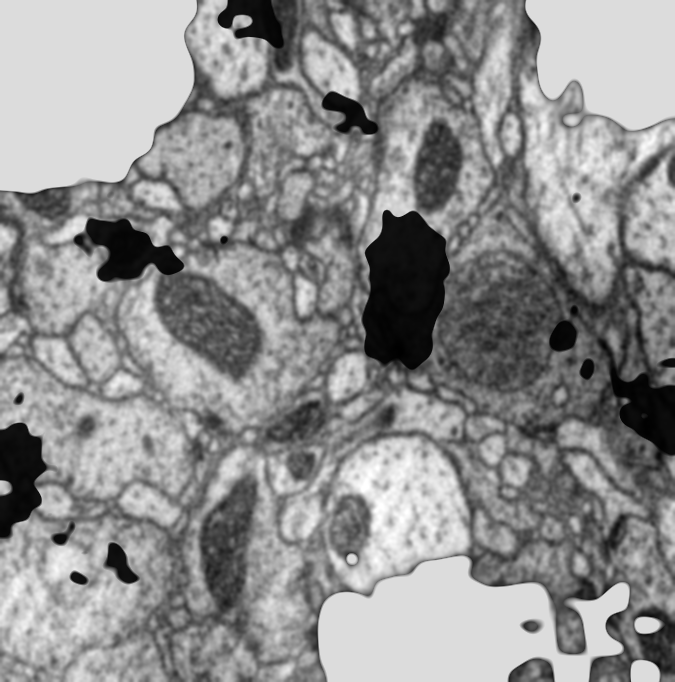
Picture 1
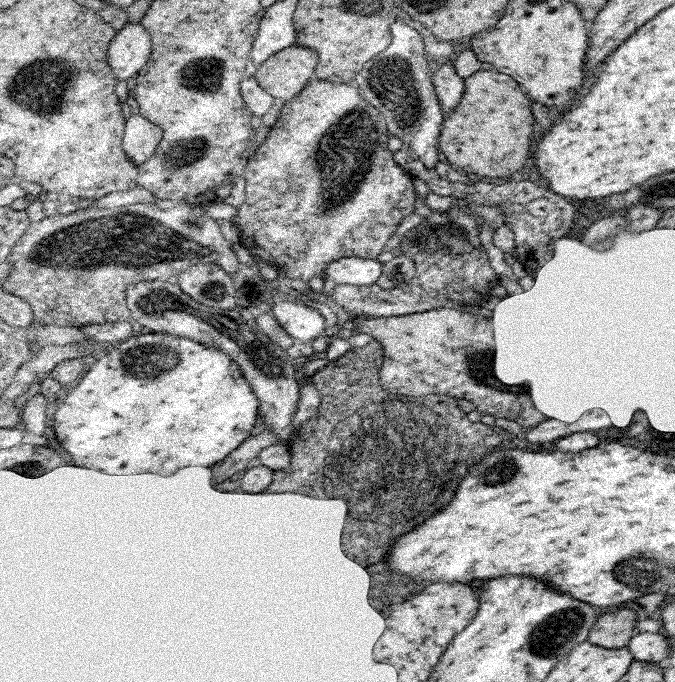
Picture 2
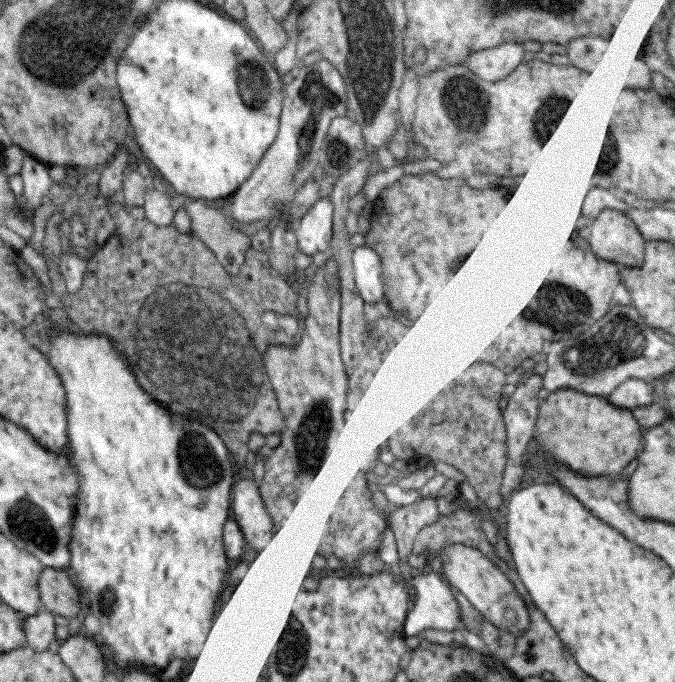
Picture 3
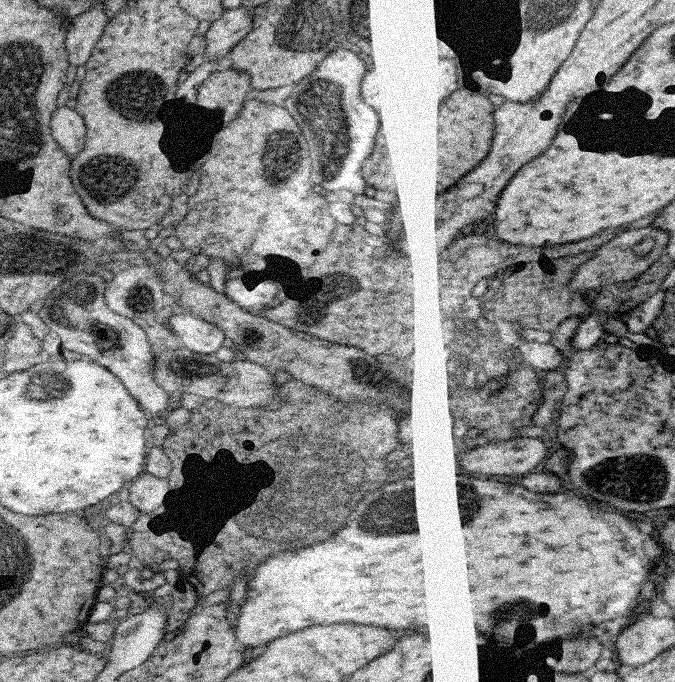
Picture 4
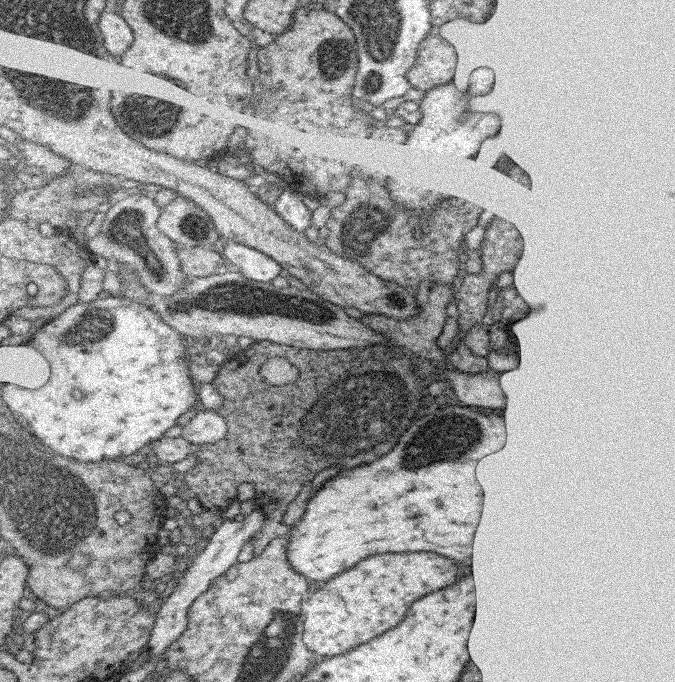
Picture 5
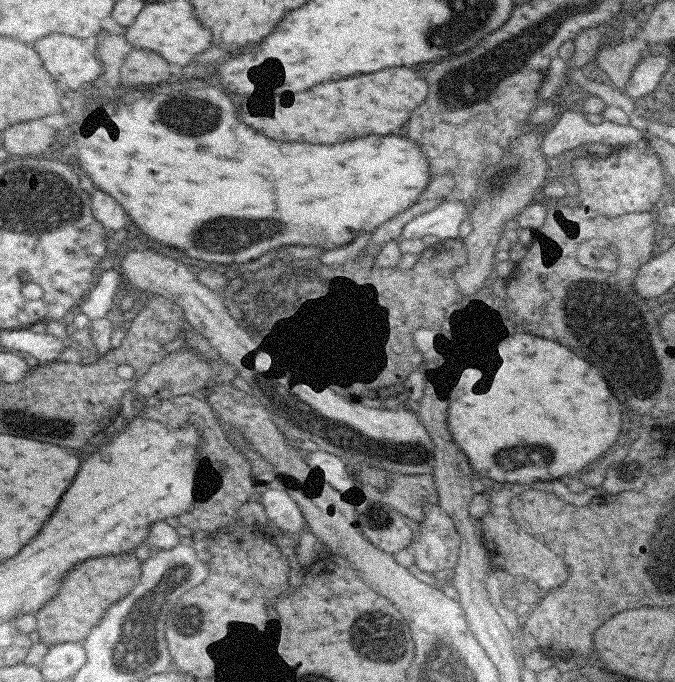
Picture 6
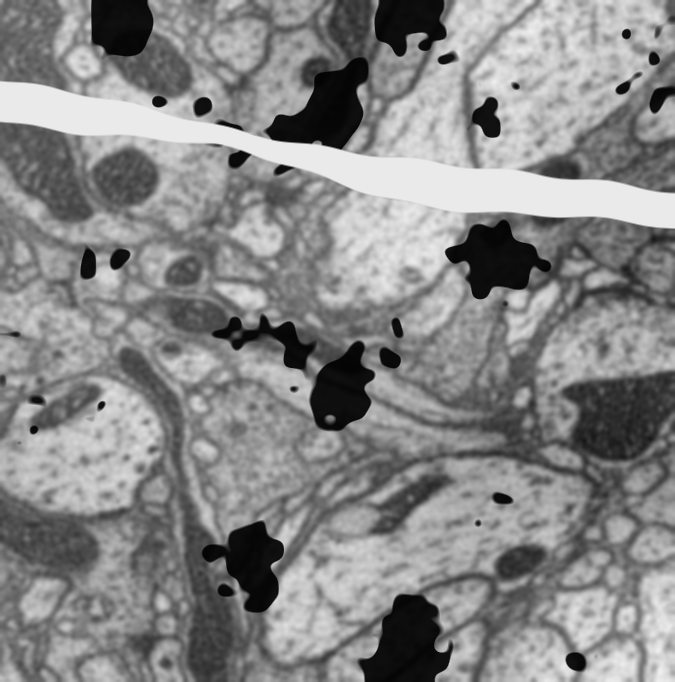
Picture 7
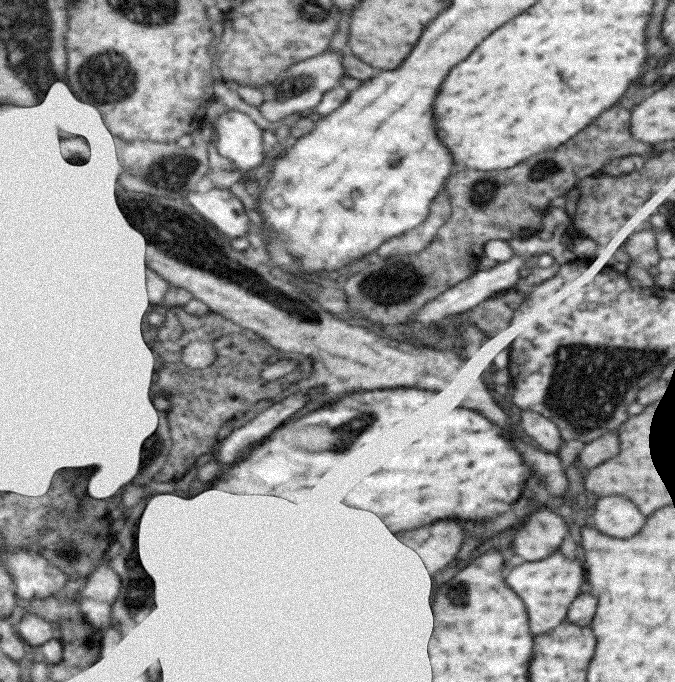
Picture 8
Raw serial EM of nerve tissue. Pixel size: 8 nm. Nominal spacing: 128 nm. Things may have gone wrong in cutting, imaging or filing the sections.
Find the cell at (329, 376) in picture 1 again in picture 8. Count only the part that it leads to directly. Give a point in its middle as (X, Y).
(226, 211)

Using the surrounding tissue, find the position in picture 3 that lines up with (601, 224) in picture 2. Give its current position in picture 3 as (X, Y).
(488, 562)

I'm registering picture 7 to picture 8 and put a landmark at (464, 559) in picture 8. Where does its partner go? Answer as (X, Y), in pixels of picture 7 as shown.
(500, 598)

